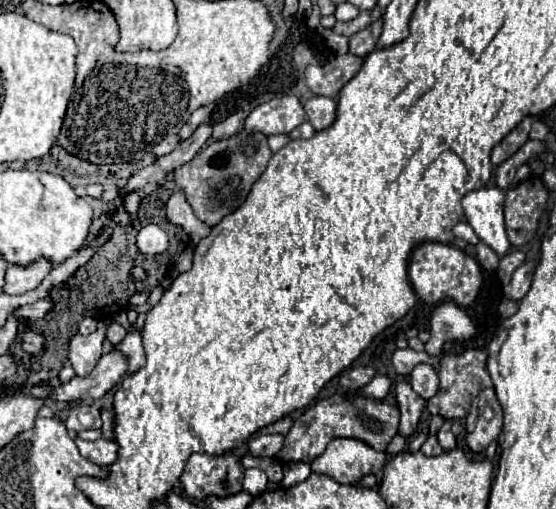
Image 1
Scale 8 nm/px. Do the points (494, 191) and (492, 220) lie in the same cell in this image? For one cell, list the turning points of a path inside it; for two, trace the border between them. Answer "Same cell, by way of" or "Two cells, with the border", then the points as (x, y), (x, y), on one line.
Same cell, by way of (492, 206)

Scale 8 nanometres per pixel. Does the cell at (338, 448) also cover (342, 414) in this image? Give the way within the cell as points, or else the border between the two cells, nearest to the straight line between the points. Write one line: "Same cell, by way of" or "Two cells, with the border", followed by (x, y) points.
Two cells, with the border (310, 463), (324, 453), (326, 446), (334, 438), (357, 438), (372, 446), (374, 450), (387, 451)

